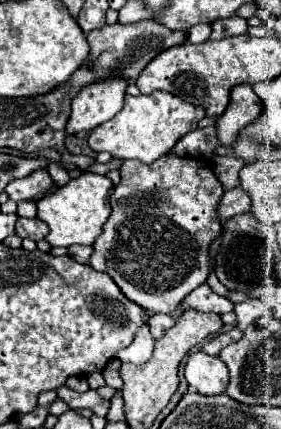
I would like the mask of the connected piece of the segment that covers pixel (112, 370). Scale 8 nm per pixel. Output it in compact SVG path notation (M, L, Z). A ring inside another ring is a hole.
M112 360L110 364L106 364L106 368L102 370L104 374L104 380L106 380L106 386L114 388L114 390L120 390L122 388L122 380L118 376L118 368L120 368L120 360Z

